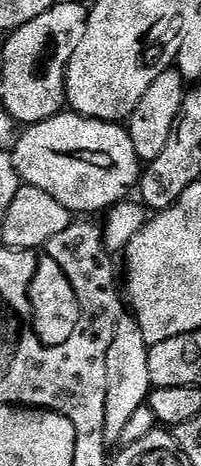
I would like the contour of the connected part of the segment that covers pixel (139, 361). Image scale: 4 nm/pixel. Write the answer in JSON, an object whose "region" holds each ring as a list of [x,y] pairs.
{"region":[[[122,316],[115,328],[115,336],[111,348],[107,352],[107,413],[103,420],[106,443],[121,442],[127,424],[131,424],[131,416],[140,406],[149,401],[151,391],[151,371],[147,368],[149,345],[143,340],[143,328],[139,328],[136,317]]]}

